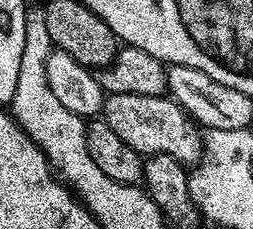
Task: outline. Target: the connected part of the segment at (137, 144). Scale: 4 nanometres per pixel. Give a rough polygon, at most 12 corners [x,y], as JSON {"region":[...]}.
{"region":[[110,94],[101,119],[144,158],[203,159],[200,125],[166,95]]}

